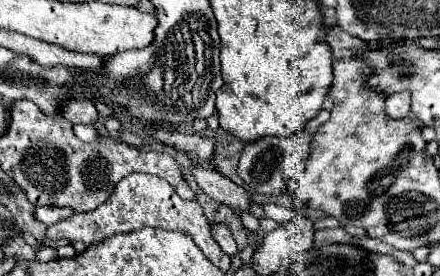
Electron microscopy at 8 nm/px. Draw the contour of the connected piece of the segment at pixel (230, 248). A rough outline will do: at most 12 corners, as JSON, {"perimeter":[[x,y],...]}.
{"perimeter":[[223,223],[211,225],[213,239],[227,253],[237,253],[237,243]]}

